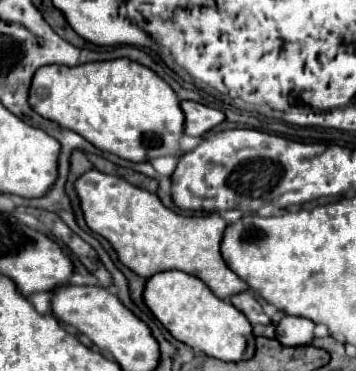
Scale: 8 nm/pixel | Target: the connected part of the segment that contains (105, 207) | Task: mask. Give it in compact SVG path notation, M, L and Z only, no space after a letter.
M97 169L87 171L75 183L81 197L81 209L89 229L103 235L119 253L121 263L143 277L153 277L155 273L179 269L189 275L199 277L213 293L227 299L243 293L247 283L237 277L221 255L221 239L227 221L221 213L213 211L207 215L181 215L167 209L155 193L139 189L121 177L101 173Z

